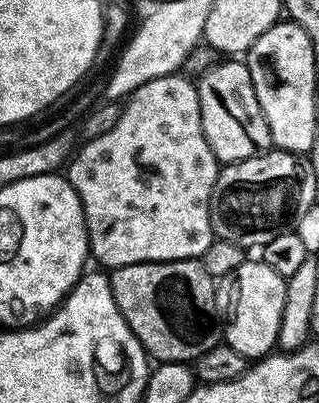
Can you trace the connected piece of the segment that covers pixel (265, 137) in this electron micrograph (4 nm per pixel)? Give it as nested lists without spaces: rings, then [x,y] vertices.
[[[214,61],[196,83],[203,136],[207,136],[207,144],[218,163],[242,162],[274,149],[263,108],[259,108],[259,96],[255,96],[255,84],[251,84],[251,72],[244,61]]]

